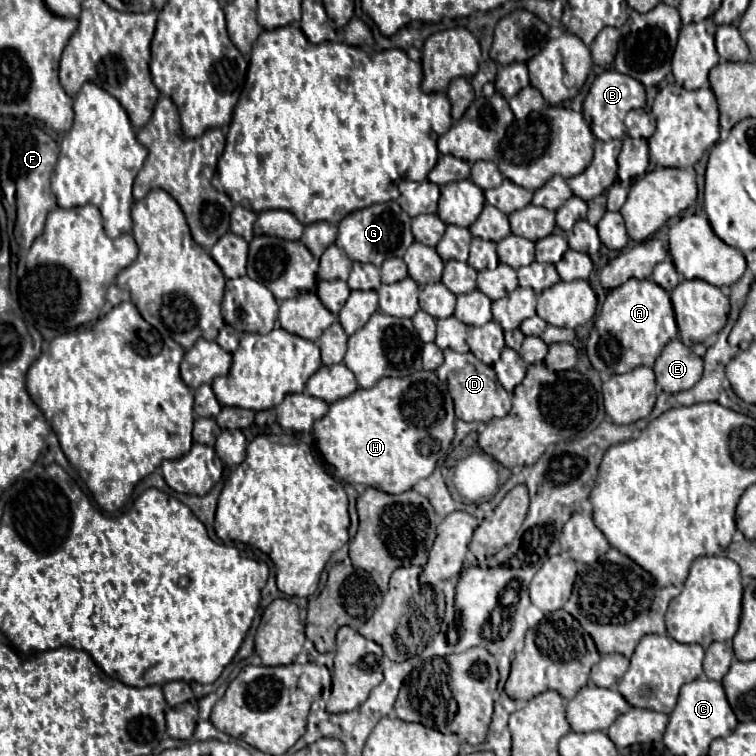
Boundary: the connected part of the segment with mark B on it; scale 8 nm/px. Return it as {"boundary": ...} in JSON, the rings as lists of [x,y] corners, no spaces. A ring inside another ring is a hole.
{"boundary":[[[605,70],[593,80],[593,84],[589,88],[589,94],[583,102],[583,116],[585,116],[587,124],[591,126],[591,132],[599,140],[607,142],[607,140],[613,140],[613,138],[623,138],[625,130],[627,130],[625,124],[623,124],[625,114],[633,108],[643,108],[645,100],[647,100],[645,88],[639,80],[625,76],[625,74],[619,74],[617,70]]]}

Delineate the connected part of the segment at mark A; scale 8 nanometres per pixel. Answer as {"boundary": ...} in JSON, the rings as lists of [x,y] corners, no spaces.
{"boundary":[[[637,278],[627,280],[623,286],[604,289],[606,298],[600,307],[601,314],[595,320],[595,328],[587,342],[587,356],[593,368],[599,370],[603,378],[623,374],[637,366],[653,370],[663,346],[677,336],[677,322],[669,294],[659,284]]]}

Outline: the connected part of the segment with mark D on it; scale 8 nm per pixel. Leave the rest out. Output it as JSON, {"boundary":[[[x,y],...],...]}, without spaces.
{"boundary":[[[445,350],[445,362],[435,370],[439,380],[447,386],[453,402],[455,402],[455,416],[465,420],[465,422],[489,422],[491,418],[505,416],[511,410],[510,392],[503,390],[499,386],[499,380],[493,372],[491,366],[483,364],[477,360],[471,352],[455,352],[455,350]]]}

